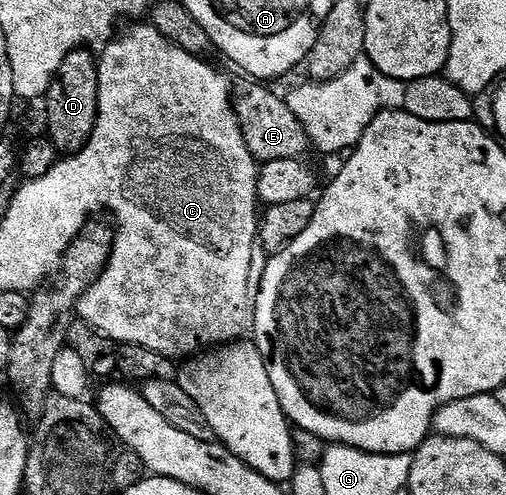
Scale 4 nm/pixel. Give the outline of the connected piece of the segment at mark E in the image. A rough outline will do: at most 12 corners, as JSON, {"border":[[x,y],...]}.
{"border":[[262,83],[237,94],[238,122],[259,163],[311,148],[288,103]]}

